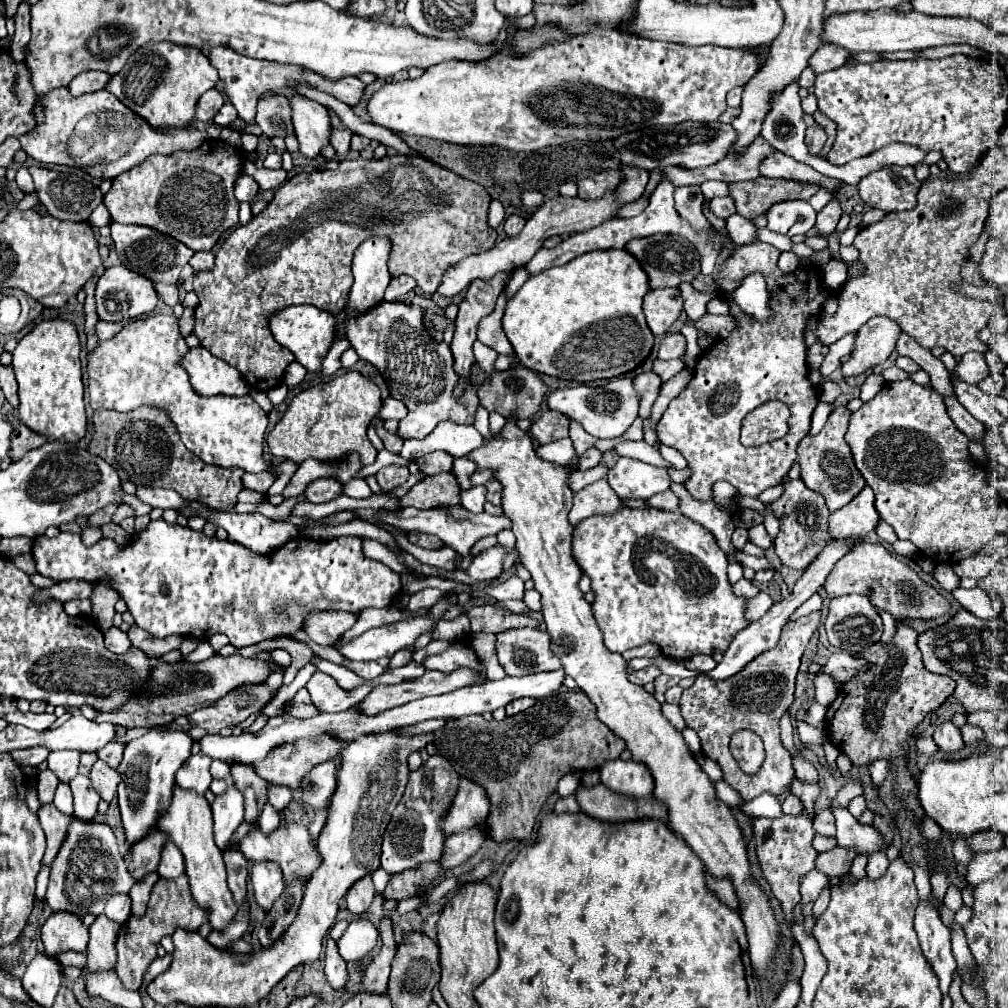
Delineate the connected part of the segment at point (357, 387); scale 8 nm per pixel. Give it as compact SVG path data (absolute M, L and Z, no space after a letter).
M346 372L328 384L312 386L294 396L286 414L266 436L266 444L274 456L296 464L308 458L336 462L350 452L358 452L362 464L372 464L376 460L376 448L366 438L366 428L376 418L380 406L382 398L378 386L360 372Z

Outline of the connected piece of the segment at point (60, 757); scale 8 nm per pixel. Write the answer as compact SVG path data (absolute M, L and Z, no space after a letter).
M56 750L48 756L48 768L58 776L60 782L70 782L78 774L80 754L74 750Z

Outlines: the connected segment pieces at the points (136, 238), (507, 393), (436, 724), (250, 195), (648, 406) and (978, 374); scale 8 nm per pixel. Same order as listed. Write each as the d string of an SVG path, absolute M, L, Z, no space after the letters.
M110 224L112 230L112 240L118 246L118 258L120 262L130 268L132 272L138 272L150 280L164 280L166 284L176 284L180 278L180 270L182 266L192 258L194 250L190 250L188 246L184 246L182 242L178 242L176 238L162 234L154 228L148 226L124 226L124 224Z
M520 364L510 370L504 370L504 372L492 372L488 382L482 382L482 386L478 388L480 406L486 408L488 412L492 412L492 408L494 408L504 418L532 418L538 412L538 408L542 406L546 394L548 394L548 388L538 378L538 374L534 374L532 370L528 370Z
M426 720L426 722L422 722L422 724L416 724L416 726L412 726L412 728L406 728L406 734L408 734L408 732L414 734L416 730L422 730L422 732L434 732L434 730L442 728L446 722L448 722L448 720Z
M242 172L242 176L238 178L238 184L234 186L234 196L238 196L240 202L242 202L242 200L244 200L244 202L254 202L256 194L258 194L258 184L256 184L256 180L254 180L252 176L248 176L248 174Z
M642 372L634 378L634 388L640 394L640 418L648 420L652 414L652 404L656 400L656 392L660 392L660 376L654 372Z
M978 352L964 354L954 370L954 376L962 378L964 382L982 382L988 374L990 370L986 366L986 358L984 354L978 354Z

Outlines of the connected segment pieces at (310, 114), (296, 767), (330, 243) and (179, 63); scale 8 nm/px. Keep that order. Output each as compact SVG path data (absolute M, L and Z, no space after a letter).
M300 94L290 98L290 108L294 114L294 132L300 144L300 152L308 158L318 156L320 148L328 144L328 134L332 128L328 110Z
M322 736L322 740L294 740L294 744L282 744L282 748L274 748L266 760L250 766L270 784L300 788L302 776L316 764L334 760L342 752L342 746L344 744L334 740L334 736Z
M388 154L382 160L344 158L336 170L296 174L278 188L272 202L258 216L246 226L236 226L236 230L222 240L214 268L194 276L194 292L200 302L196 306L196 326L192 334L212 356L238 368L252 388L266 392L282 382L286 366L294 362L292 354L272 338L268 328L268 316L272 312L292 304L310 304L330 314L342 312L352 286L350 264L354 250L360 242L376 234L386 235L392 242L388 260L391 277L412 276L422 292L434 294L442 270L494 246L496 232L486 224L490 200L484 186L460 178L420 156Z
M160 42L152 44L150 48L140 48L136 54L132 54L126 66L116 76L112 76L106 90L112 92L132 112L148 120L152 128L162 128L162 132L168 128L170 132L192 126L198 98L206 90L214 88L218 80L218 72L198 48Z

